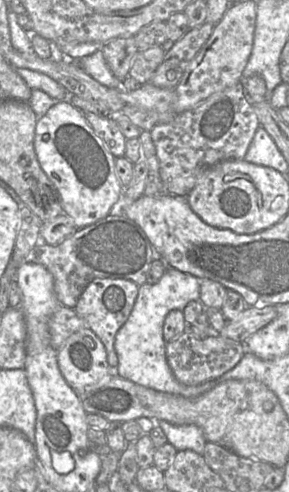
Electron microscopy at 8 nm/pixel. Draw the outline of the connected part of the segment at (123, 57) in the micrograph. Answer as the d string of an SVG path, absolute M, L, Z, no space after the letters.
M134 37L112 39L103 44L100 50L110 71L121 81L128 76L133 58L139 51Z

